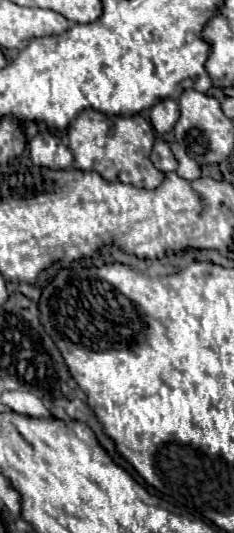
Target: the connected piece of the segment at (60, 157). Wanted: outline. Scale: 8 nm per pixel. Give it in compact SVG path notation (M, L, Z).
M40 132L30 140L30 160L50 170L66 170L72 166L72 152L52 132Z

